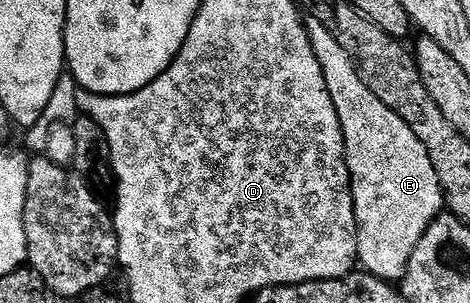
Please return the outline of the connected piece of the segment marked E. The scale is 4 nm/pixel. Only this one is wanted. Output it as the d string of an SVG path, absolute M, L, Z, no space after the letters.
M313 17L305 20L316 59L324 69L324 79L328 81L328 93L332 93L332 101L336 105L336 113L340 117L340 125L346 142L346 164L350 174L350 188L354 197L356 209L356 223L358 225L358 263L369 274L387 281L401 280L408 261L416 249L416 245L424 237L424 233L434 224L434 218L443 214L444 196L440 177L436 177L436 169L432 169L432 157L428 157L428 149L412 133L410 126L401 119L360 77L356 65L344 53L340 41L320 25L320 21Z

